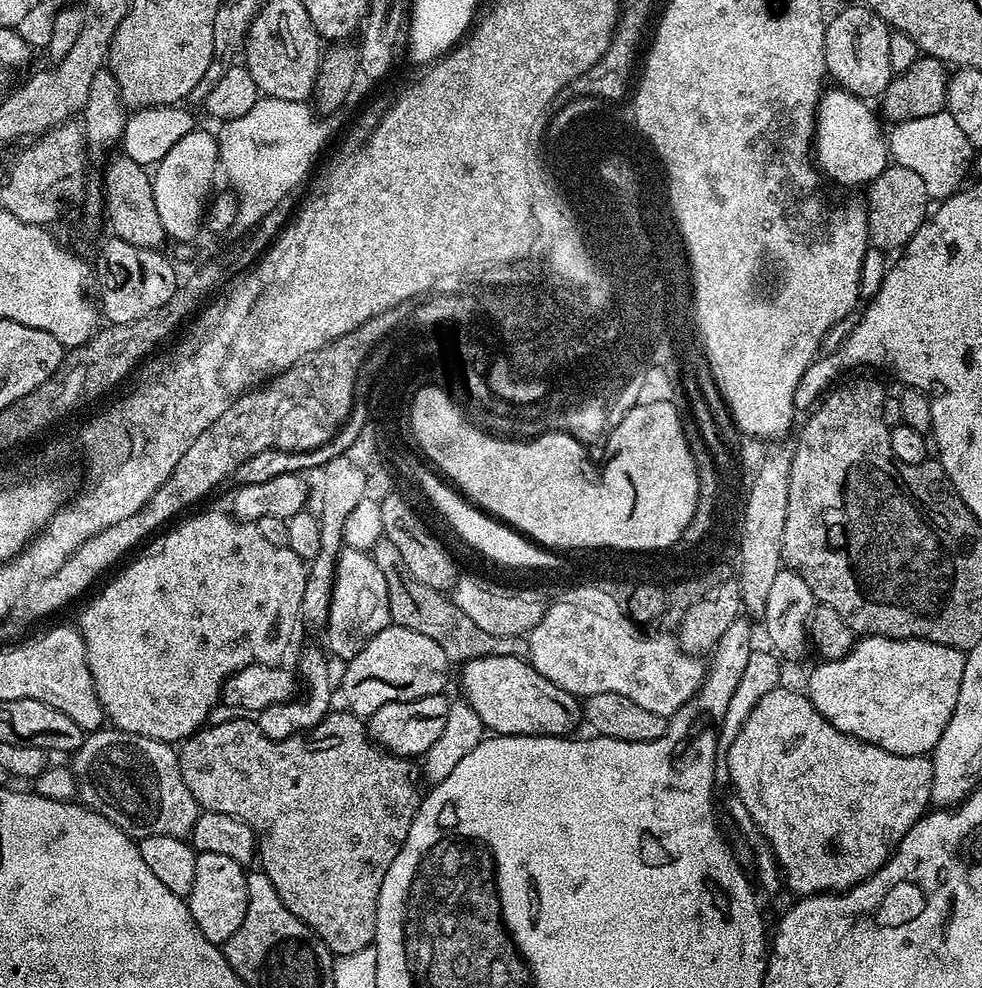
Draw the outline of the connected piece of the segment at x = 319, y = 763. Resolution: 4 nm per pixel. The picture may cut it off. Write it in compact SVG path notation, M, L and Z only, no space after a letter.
M341 710L329 711L324 721L318 726L314 726L310 731L302 733L301 736L291 736L285 740L271 740L262 734L262 730L254 721L237 719L224 721L221 724L209 723L183 741L179 745L178 755L180 758L180 769L182 778L194 794L197 804L206 812L217 812L218 814L230 814L237 816L242 822L246 822L252 827L252 832L256 836L256 855L258 857L259 871L270 878L274 890L278 890L278 898L314 934L328 947L333 957L355 954L363 948L373 947L376 938L376 915L378 914L378 898L382 890L382 882L386 878L386 870L390 870L390 862L398 858L398 850L402 850L402 842L406 842L406 834L410 834L410 826L414 822L416 812L420 808L422 799L422 788L416 785L418 772L412 769L411 759L395 756L380 745L375 744L371 736L368 735L367 723L354 713Z

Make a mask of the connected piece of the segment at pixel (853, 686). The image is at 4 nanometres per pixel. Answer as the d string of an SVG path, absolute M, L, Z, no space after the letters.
M881 636L857 639L856 645L841 660L824 660L808 676L806 695L812 704L838 730L890 754L928 756L938 746L942 730L958 706L966 656L961 649L925 640L895 640Z

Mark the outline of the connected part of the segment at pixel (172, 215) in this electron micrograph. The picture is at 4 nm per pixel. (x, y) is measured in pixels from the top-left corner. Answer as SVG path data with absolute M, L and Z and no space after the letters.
M194 128L185 138L170 148L170 152L165 158L155 165L152 174L152 189L154 190L155 209L162 221L165 235L177 243L191 243L196 240L196 236L204 222L206 214L206 201L211 197L211 190L215 176L218 176L219 169L219 141L217 137L206 130Z

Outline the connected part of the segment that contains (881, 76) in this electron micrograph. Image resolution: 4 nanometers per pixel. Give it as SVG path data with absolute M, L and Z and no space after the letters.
M860 4L842 9L833 20L831 17L827 21L824 61L828 67L827 75L831 79L833 76L839 87L865 102L872 102L884 95L894 75L890 66L890 29L877 12Z

